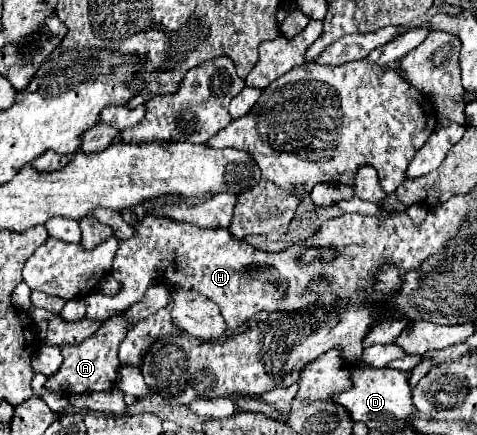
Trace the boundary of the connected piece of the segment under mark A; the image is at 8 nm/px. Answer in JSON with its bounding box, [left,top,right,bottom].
[44,287,168,393]

